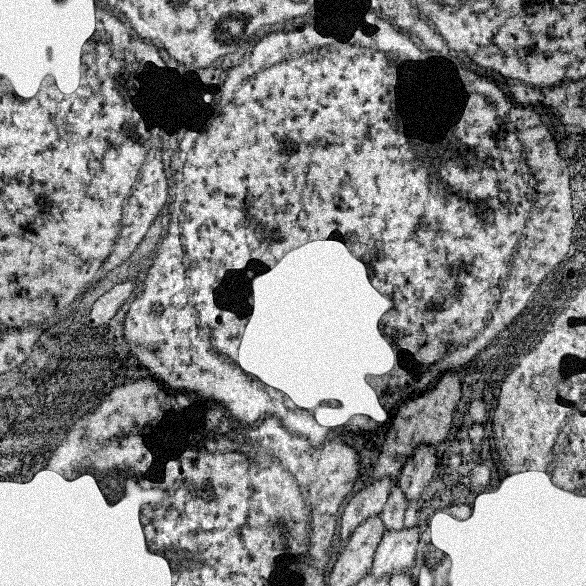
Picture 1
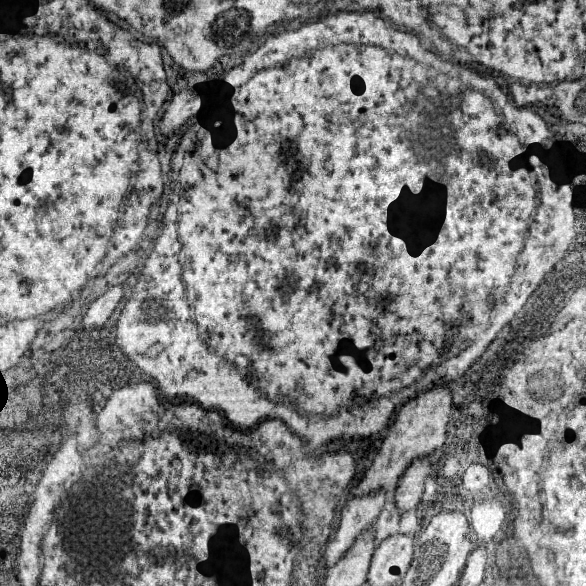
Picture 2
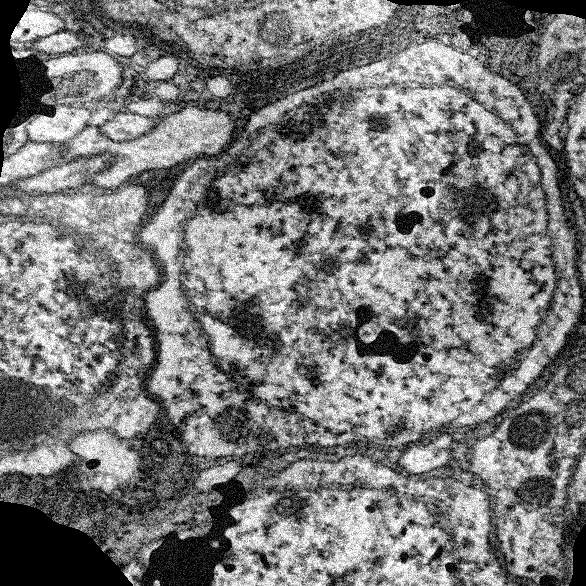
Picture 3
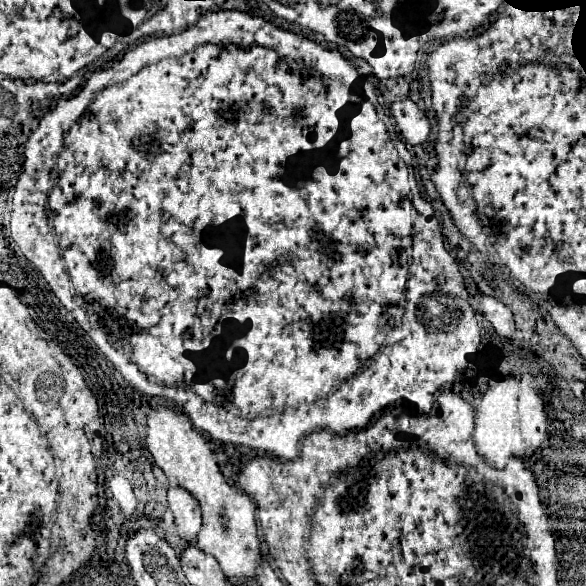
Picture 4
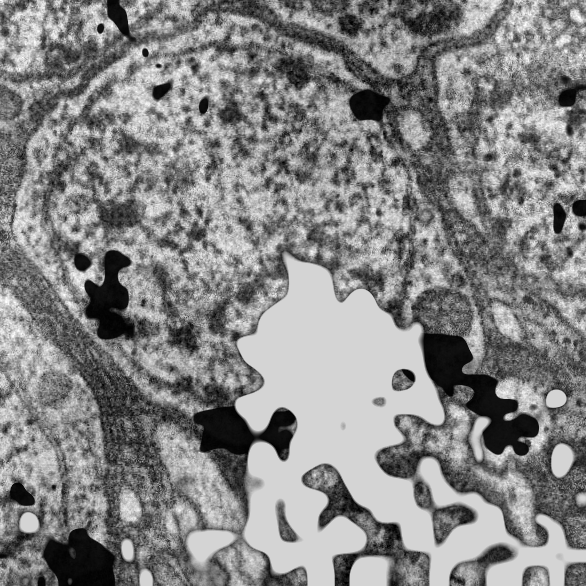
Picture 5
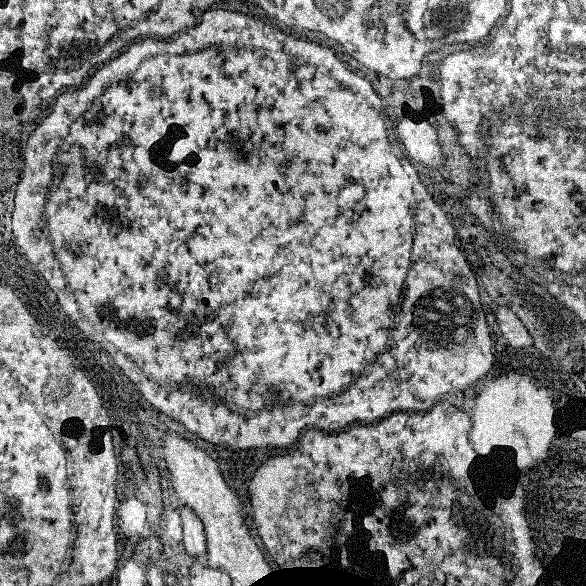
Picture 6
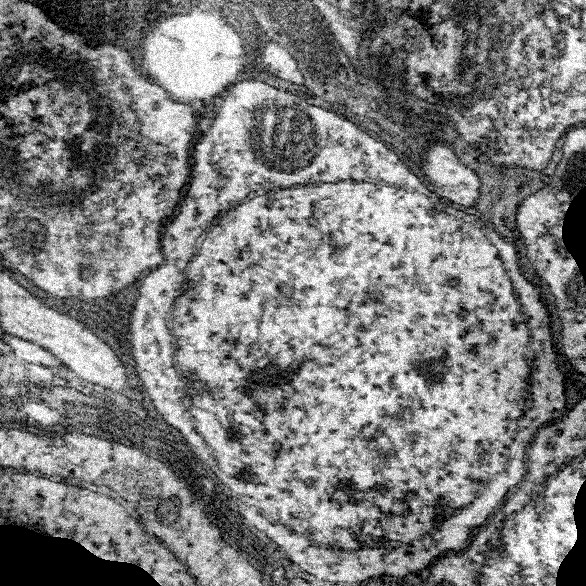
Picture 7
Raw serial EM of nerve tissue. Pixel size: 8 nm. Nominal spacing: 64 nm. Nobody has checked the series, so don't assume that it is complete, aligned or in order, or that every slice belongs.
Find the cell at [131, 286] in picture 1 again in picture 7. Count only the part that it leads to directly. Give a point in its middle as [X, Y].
[276, 61]

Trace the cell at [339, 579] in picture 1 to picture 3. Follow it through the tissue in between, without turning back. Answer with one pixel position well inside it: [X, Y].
[33, 157]

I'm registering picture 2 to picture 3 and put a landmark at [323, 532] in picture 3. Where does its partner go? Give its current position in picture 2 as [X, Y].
[74, 193]

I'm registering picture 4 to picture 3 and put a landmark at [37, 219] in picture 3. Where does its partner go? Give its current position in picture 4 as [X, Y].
[296, 559]

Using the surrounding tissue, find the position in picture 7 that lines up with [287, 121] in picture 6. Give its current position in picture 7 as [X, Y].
[463, 321]

